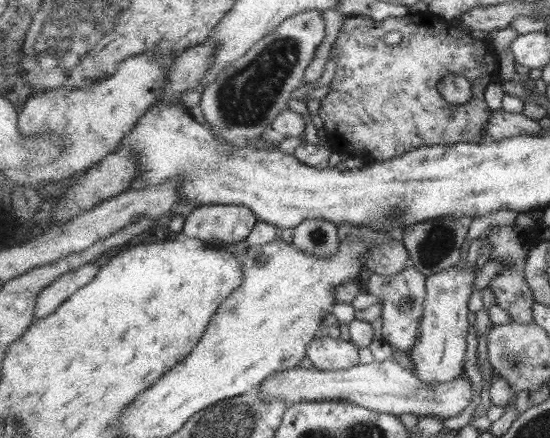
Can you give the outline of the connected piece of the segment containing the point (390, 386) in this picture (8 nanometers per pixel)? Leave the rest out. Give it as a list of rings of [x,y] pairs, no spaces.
[[[393,358],[361,364],[352,369],[321,370],[317,368],[295,367],[270,377],[260,387],[263,399],[283,397],[287,404],[297,404],[302,400],[351,402],[357,406],[391,414],[415,414],[448,419],[458,416],[471,403],[472,390],[469,378],[455,377],[447,382],[421,381],[415,373],[409,372]]]

